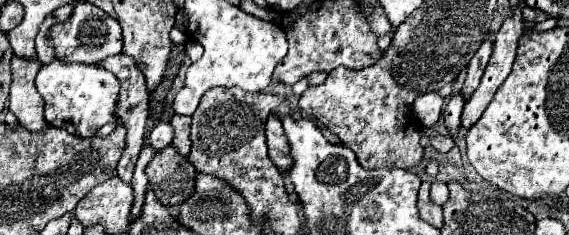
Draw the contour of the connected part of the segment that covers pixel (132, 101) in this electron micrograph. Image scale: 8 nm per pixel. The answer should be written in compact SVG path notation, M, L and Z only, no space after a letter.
M124 53L114 55L114 57L106 57L104 61L98 63L100 67L112 71L118 79L120 79L120 93L118 93L118 105L116 105L116 117L120 119L120 123L126 127L126 149L118 161L118 177L124 177L126 183L130 183L132 173L134 173L134 165L138 161L138 153L144 145L144 135L146 135L146 119L150 115L148 107L150 107L150 95L146 89L146 81L144 81L144 73L140 73L136 61Z

